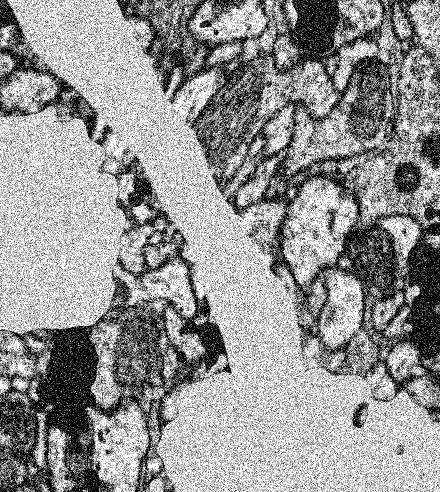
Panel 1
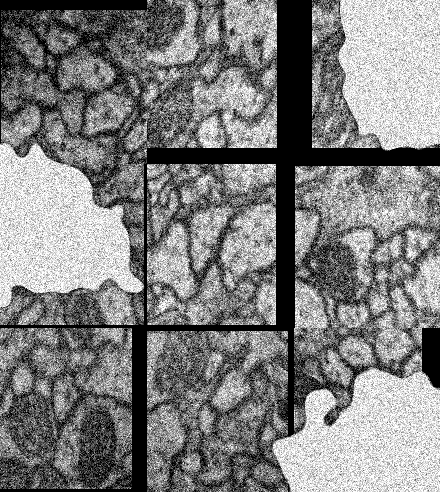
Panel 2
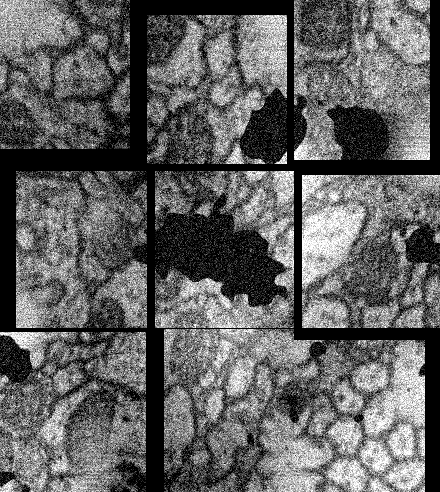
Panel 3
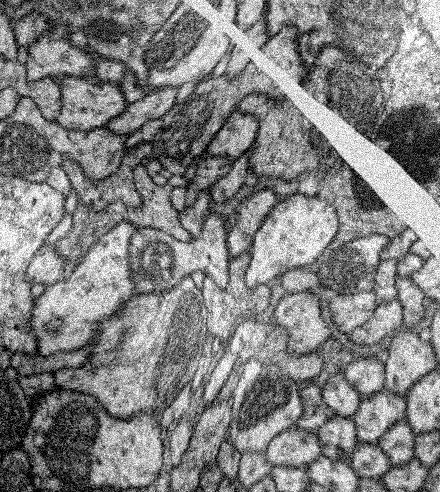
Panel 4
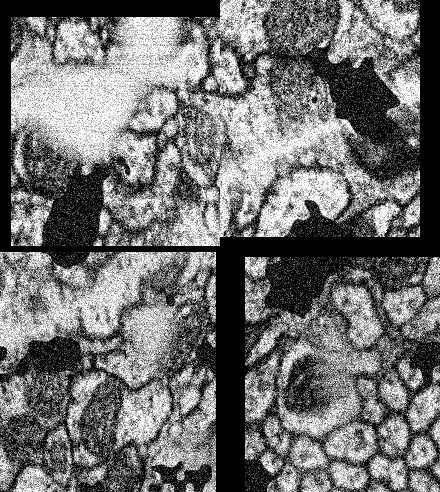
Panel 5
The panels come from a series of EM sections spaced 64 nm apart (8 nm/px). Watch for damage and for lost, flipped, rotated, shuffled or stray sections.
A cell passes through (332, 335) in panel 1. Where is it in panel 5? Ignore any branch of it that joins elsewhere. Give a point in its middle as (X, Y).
(353, 301)

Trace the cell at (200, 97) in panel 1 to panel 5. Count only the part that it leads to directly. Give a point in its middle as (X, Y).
(162, 103)

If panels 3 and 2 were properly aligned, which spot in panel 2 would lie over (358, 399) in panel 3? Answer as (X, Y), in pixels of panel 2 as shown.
(347, 369)

